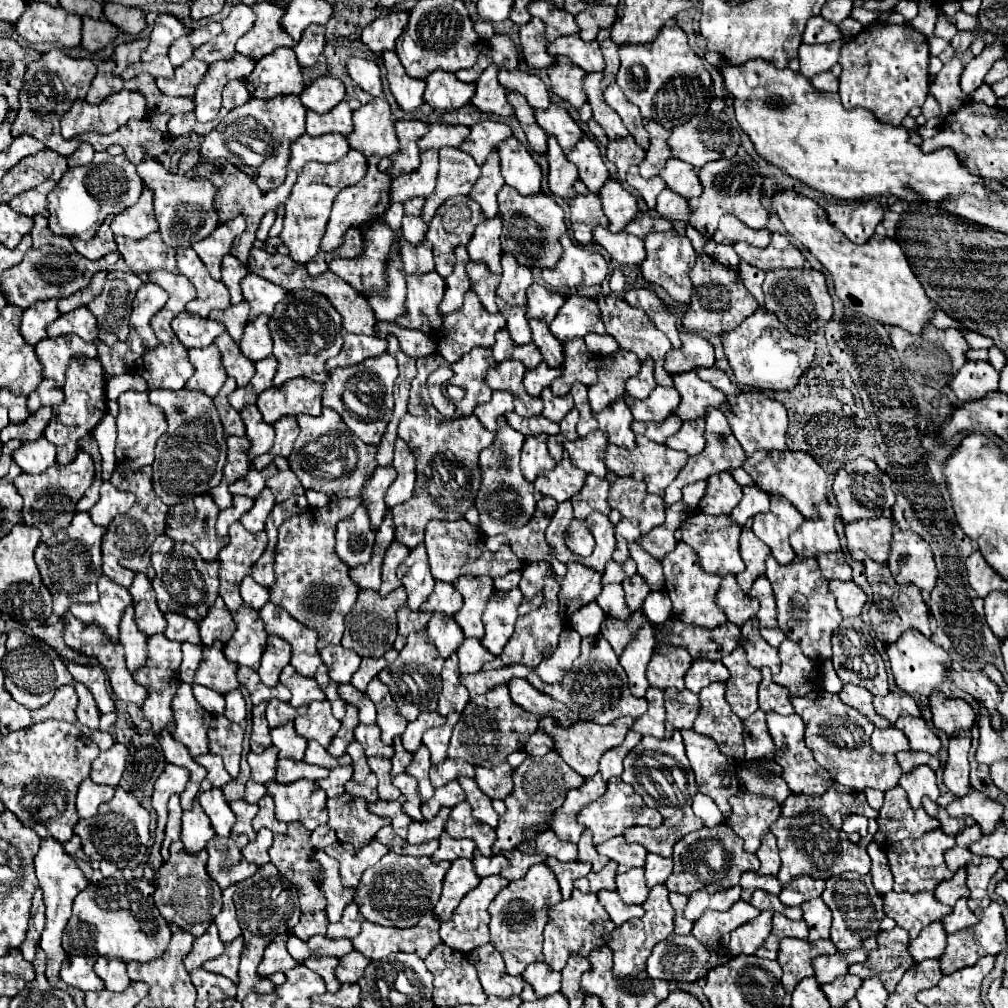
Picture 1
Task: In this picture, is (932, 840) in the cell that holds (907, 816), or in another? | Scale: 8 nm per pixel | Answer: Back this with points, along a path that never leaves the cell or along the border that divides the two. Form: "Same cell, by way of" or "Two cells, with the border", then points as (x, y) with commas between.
Two cells, with the border (886, 849), (900, 840), (908, 838), (918, 839), (920, 836), (925, 835), (927, 831), (931, 831), (932, 828), (940, 826)

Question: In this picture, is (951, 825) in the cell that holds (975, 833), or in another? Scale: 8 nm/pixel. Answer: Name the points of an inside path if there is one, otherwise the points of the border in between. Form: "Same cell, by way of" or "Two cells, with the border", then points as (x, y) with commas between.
Two cells, with the border (955, 838), (955, 835), (963, 827), (974, 825), (976, 822)

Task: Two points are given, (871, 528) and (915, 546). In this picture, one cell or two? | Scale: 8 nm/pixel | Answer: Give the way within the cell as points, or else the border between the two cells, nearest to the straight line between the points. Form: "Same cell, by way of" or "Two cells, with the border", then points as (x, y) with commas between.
Two cells, with the border (886, 563), (890, 553), (892, 532), (895, 525)

